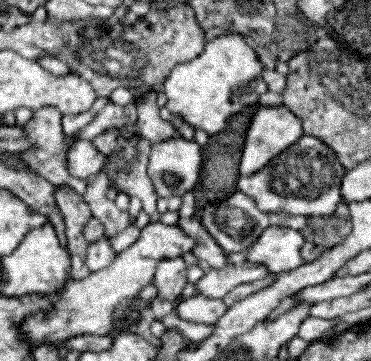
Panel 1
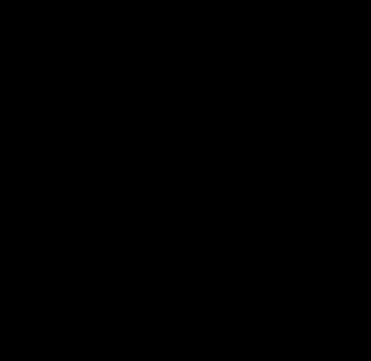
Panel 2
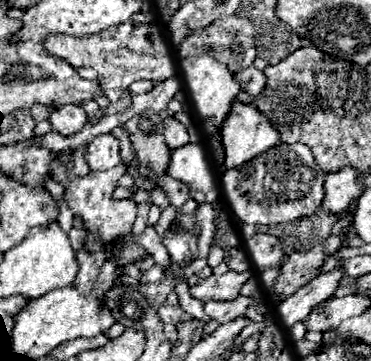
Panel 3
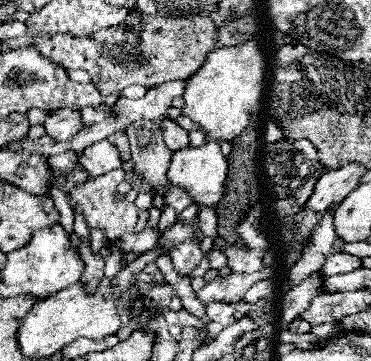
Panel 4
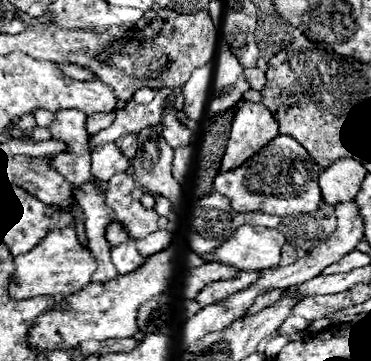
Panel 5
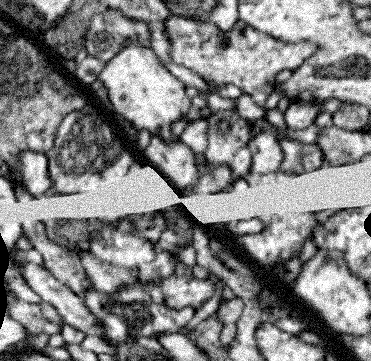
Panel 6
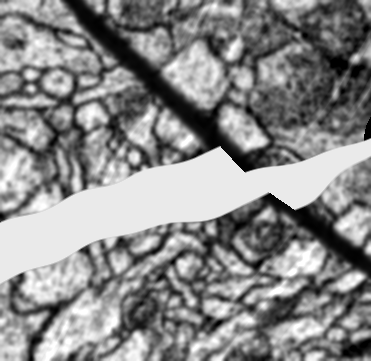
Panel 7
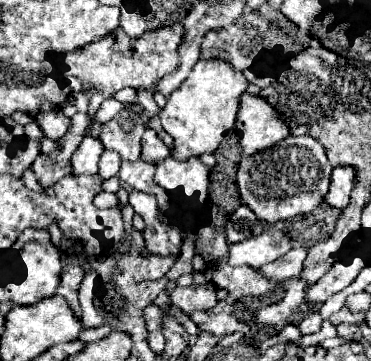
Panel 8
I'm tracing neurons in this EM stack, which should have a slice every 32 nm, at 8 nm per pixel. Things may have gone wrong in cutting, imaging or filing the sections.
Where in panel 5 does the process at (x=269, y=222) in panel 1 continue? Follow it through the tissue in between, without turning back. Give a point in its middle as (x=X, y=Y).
(x=206, y=223)

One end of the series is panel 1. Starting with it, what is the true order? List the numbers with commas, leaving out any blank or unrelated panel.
1, 5, 7, 4, 3, 6, 8

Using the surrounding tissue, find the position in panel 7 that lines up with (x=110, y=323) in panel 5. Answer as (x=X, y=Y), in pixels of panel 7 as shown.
(x=103, y=324)

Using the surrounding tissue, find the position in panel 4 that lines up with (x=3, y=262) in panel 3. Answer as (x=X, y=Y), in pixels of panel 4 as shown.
(x=6, y=264)

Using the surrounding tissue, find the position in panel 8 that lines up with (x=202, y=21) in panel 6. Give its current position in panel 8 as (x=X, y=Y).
(x=154, y=26)

